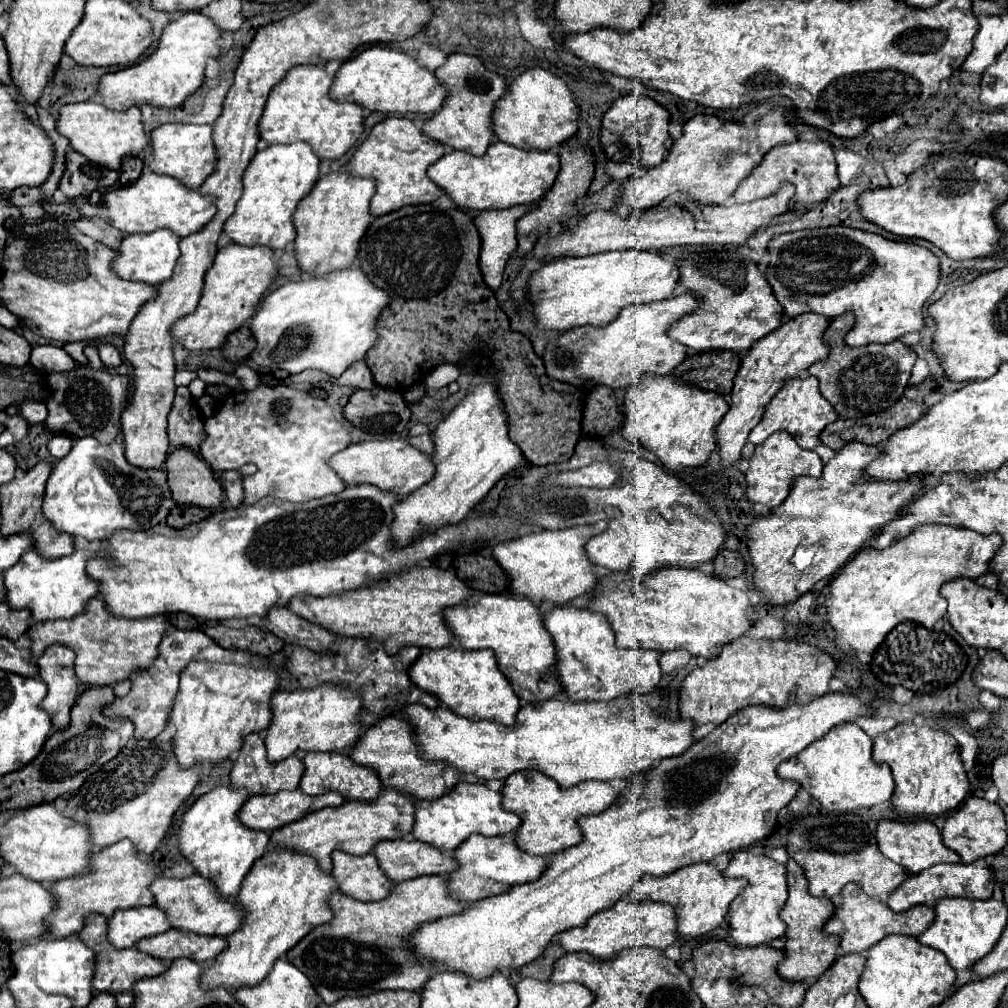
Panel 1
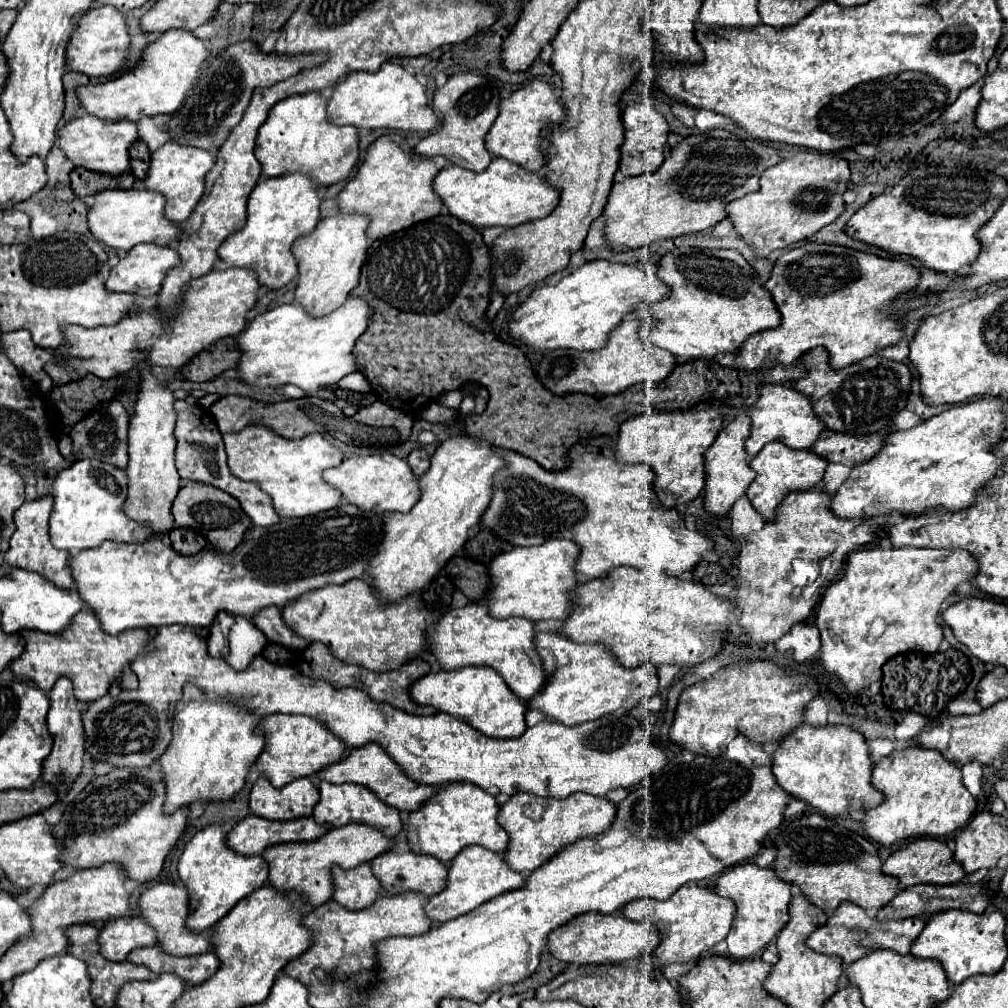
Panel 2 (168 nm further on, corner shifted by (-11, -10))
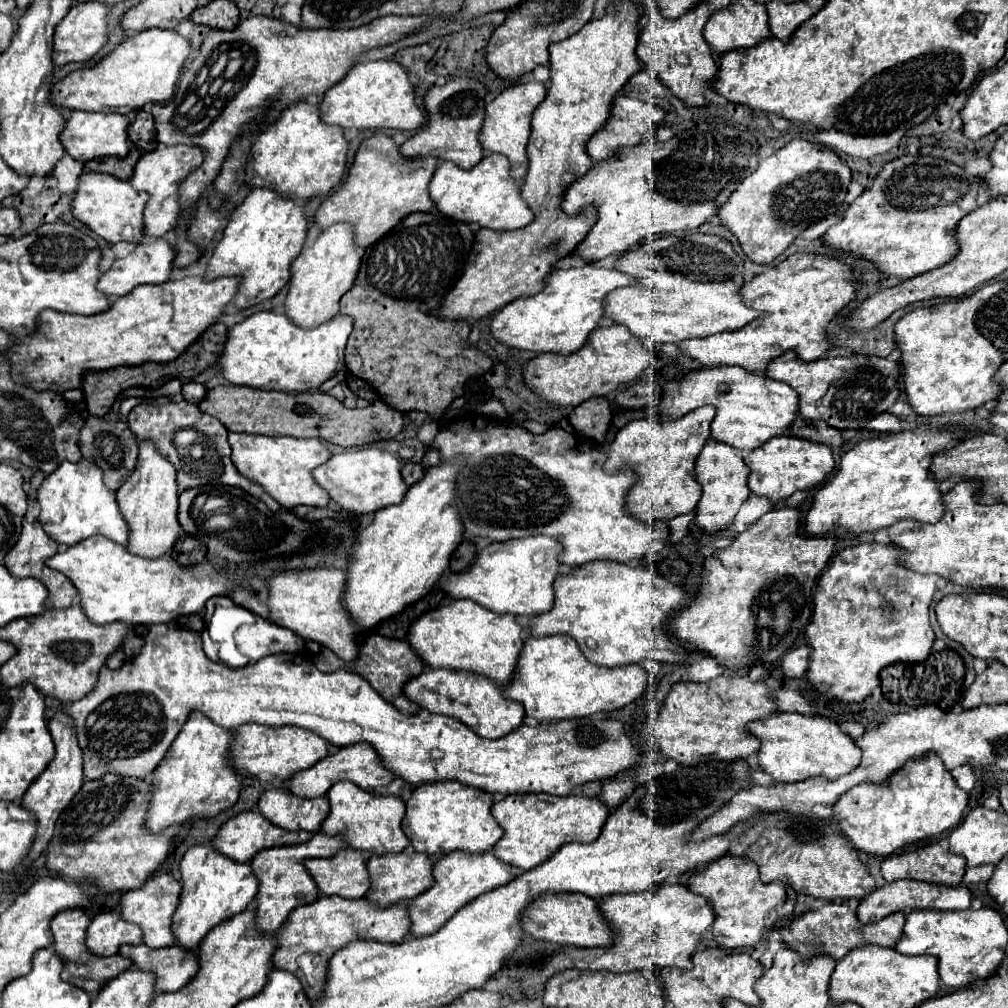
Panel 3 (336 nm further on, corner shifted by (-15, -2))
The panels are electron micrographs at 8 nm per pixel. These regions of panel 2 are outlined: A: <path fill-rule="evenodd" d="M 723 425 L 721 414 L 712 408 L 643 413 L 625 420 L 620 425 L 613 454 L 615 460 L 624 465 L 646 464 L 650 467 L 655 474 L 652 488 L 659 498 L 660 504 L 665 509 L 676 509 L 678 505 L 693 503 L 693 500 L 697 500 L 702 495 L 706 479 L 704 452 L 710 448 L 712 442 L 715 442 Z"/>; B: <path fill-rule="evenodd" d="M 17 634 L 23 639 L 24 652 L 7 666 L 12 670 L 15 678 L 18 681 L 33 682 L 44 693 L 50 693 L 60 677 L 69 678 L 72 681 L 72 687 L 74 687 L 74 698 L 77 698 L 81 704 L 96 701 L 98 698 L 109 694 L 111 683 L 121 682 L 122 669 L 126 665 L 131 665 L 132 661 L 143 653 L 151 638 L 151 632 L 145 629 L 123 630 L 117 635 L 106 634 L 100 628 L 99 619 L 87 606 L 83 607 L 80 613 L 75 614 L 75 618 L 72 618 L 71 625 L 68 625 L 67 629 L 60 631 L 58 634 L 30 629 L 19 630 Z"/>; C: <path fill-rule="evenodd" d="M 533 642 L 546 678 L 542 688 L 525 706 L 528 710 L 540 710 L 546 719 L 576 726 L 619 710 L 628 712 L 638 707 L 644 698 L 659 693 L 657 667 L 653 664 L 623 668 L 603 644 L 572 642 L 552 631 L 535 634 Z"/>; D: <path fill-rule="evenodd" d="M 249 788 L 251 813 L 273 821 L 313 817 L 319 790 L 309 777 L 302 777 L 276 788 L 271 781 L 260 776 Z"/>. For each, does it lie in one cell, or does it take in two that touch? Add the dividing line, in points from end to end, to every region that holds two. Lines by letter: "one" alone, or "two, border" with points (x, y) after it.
A: one
B: one
C: one
D: one

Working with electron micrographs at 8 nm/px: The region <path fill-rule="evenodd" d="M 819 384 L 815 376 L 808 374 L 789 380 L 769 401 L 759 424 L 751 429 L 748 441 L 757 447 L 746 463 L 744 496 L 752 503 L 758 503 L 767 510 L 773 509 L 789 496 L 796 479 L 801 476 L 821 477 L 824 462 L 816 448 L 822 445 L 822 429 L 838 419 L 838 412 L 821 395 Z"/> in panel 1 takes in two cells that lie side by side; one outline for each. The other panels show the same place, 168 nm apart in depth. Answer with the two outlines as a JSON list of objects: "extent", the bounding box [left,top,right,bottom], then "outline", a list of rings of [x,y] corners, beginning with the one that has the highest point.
[{"extent":[748,374,838,451],"outline":[[[808,374],[789,380],[769,401],[768,407],[762,413],[761,421],[751,429],[748,441],[759,445],[773,433],[785,431],[793,436],[795,442],[804,450],[816,451],[816,448],[822,445],[820,437],[822,429],[838,419],[838,412],[833,404],[821,395],[819,384],[815,376]]]},{"extent":[744,431,824,510],"outline":[[[785,431],[775,432],[762,444],[757,445],[746,464],[744,496],[752,503],[764,506],[767,510],[780,506],[785,501],[796,479],[801,476],[821,477],[824,468],[824,462],[821,461],[817,451],[804,450],[795,442],[793,436]]]}]

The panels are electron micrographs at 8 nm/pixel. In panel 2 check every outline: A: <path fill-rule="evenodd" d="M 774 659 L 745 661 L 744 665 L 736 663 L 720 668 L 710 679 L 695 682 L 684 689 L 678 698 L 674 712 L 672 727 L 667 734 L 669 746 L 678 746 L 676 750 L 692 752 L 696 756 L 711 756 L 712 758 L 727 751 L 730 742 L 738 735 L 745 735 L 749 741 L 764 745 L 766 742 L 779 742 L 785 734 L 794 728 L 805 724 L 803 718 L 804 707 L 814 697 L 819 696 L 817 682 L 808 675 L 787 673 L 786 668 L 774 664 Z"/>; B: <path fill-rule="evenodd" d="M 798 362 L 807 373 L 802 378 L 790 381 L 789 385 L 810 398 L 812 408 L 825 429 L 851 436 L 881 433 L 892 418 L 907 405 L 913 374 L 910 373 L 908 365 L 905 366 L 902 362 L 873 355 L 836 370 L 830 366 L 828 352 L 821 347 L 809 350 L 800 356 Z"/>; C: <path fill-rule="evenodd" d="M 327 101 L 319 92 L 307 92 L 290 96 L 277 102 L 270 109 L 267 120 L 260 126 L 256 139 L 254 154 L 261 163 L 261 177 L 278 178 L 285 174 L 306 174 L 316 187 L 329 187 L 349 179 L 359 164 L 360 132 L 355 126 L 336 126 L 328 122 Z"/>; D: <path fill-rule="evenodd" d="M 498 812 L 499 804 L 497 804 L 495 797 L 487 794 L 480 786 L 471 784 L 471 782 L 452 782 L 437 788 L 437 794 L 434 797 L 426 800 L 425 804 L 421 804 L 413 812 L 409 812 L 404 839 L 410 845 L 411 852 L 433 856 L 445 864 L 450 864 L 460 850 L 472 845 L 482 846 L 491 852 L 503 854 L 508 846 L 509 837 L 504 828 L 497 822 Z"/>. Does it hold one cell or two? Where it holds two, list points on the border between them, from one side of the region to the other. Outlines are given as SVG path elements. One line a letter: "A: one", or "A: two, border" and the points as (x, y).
A: one
B: one
C: one
D: one

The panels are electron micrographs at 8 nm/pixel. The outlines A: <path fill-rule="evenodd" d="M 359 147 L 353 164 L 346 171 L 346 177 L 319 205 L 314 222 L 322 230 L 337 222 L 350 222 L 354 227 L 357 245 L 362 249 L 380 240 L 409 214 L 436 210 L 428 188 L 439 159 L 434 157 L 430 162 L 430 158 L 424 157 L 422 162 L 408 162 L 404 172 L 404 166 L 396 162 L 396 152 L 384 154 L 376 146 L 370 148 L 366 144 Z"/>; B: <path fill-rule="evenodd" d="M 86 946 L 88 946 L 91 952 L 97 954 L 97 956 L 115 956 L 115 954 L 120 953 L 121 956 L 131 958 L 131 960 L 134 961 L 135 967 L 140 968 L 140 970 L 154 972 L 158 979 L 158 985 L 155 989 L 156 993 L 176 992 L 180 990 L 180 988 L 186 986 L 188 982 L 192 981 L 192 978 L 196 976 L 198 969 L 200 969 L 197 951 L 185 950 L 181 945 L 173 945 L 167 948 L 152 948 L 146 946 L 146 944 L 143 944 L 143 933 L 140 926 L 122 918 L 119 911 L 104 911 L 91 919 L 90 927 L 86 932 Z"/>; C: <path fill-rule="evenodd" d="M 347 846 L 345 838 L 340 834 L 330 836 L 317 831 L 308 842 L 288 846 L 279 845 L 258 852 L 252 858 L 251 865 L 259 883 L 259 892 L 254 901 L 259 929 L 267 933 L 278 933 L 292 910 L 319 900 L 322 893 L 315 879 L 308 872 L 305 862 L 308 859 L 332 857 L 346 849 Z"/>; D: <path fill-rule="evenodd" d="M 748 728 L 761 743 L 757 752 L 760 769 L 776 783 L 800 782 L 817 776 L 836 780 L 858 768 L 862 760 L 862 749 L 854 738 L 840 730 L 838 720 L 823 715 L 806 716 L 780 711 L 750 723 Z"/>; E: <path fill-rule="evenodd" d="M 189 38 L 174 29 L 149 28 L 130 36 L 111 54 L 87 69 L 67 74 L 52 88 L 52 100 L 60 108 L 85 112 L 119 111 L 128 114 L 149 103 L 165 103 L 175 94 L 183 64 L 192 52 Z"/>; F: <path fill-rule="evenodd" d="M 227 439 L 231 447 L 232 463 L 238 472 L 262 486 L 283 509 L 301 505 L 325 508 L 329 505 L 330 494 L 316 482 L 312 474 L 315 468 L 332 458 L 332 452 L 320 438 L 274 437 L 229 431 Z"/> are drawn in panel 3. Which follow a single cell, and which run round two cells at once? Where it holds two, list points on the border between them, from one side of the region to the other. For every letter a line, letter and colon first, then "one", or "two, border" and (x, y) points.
A: one
B: two, border (142, 943), (124, 943), (118, 949), (119, 952)
C: one
D: one
E: one
F: one

